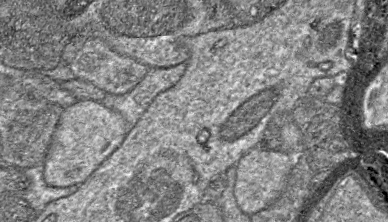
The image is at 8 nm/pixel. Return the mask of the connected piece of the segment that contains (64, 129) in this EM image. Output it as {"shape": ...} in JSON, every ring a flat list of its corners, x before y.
{"shape":[[78,100,62,112,44,161,44,179,52,187,81,185,124,141,127,124,123,116,101,102]]}

